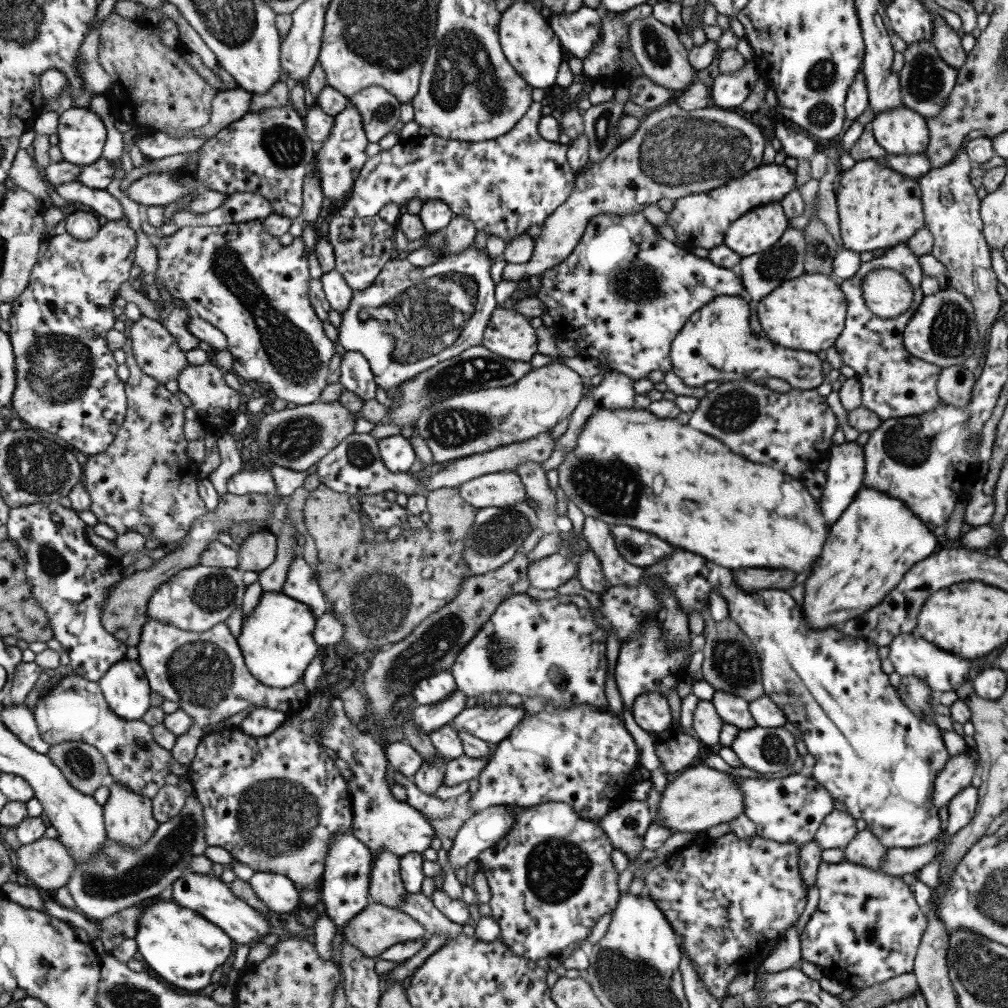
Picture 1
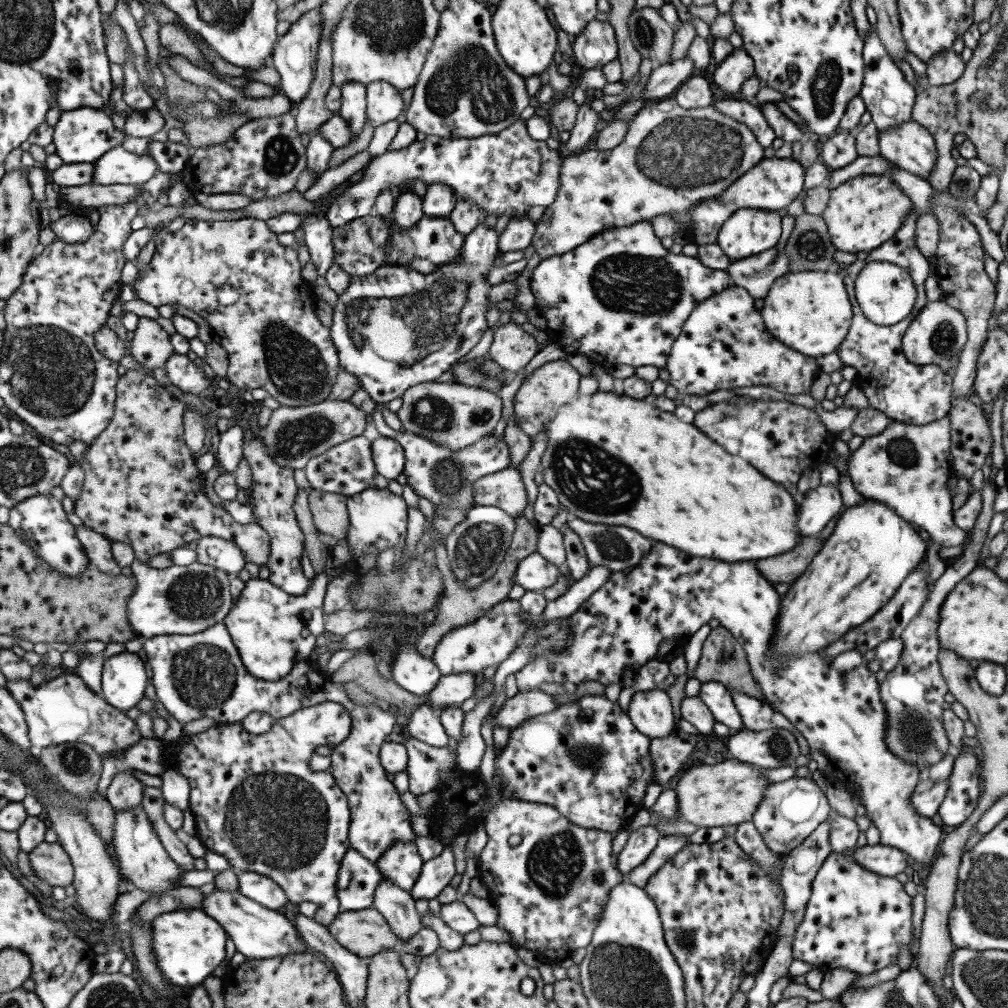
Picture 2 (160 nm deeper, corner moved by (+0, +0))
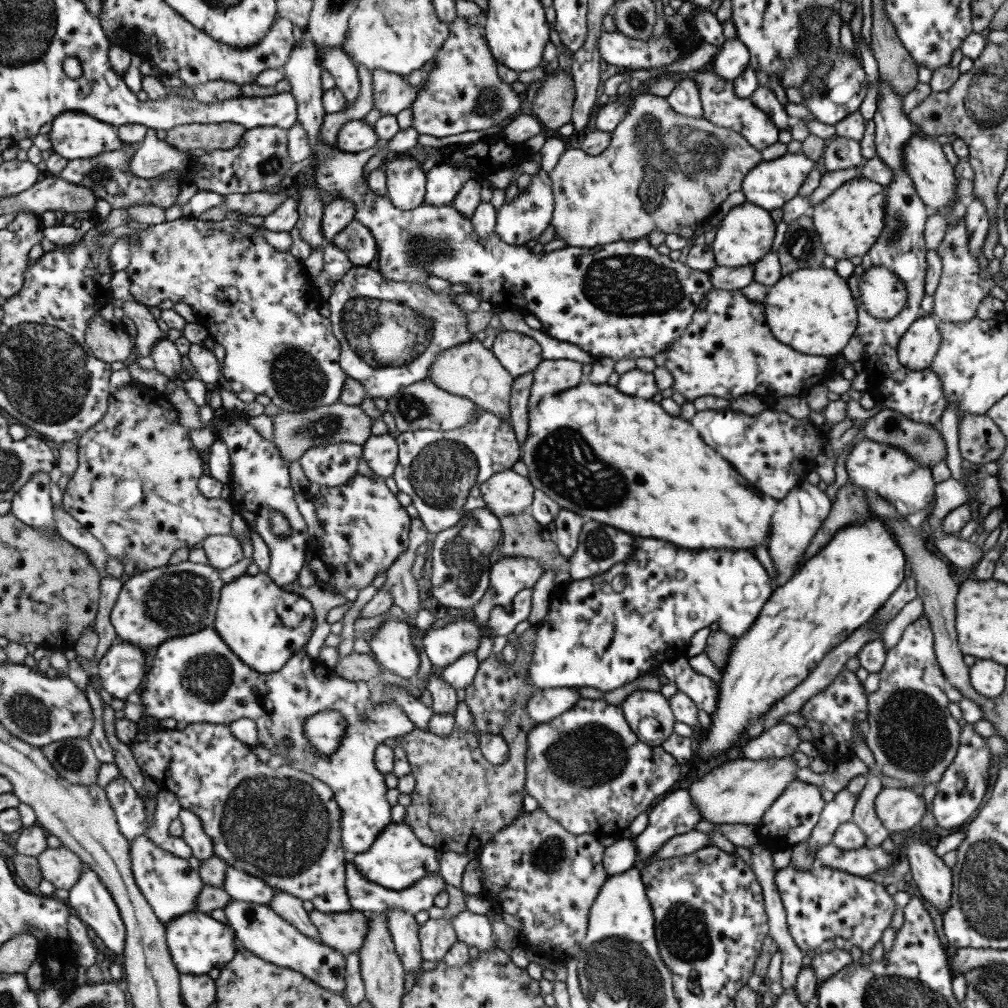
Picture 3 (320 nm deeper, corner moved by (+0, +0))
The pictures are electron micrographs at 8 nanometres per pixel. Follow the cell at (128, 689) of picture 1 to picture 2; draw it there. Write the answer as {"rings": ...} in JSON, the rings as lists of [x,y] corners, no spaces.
{"rings":[[[122,651],[109,657],[102,674],[102,697],[123,710],[135,708],[144,697],[149,671],[142,654]]]}

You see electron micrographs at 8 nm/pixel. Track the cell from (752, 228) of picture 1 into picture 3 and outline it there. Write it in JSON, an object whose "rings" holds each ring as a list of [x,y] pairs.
{"rings":[[[743,201],[725,214],[715,230],[710,249],[716,265],[737,268],[757,262],[770,252],[775,225],[767,210],[762,210],[750,202]]]}

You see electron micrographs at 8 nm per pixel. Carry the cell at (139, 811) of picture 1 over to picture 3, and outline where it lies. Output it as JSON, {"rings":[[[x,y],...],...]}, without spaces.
{"rings":[[[145,833],[131,841],[132,866],[138,890],[145,896],[151,911],[163,924],[169,923],[181,914],[193,911],[197,893],[201,891],[202,882],[198,872],[189,864],[188,859],[182,859],[169,854],[166,850],[155,846]]]}

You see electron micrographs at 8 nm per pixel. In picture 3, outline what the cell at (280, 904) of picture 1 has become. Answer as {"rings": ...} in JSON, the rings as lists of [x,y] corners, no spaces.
{"rings":[[[226,865],[222,890],[233,901],[253,902],[268,907],[275,894],[266,882],[229,865]]]}

